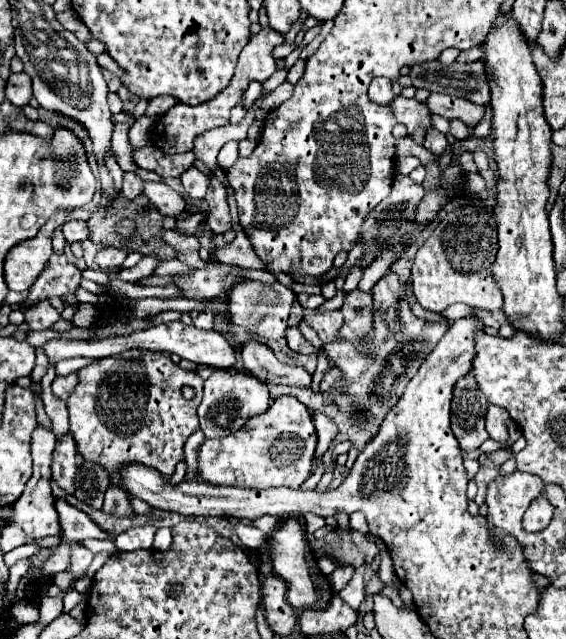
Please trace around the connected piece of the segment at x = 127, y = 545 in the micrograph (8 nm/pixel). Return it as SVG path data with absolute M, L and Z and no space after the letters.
M132 527L126 533L118 535L114 545L118 551L136 551L136 549L146 549L152 547L154 541L154 527Z

